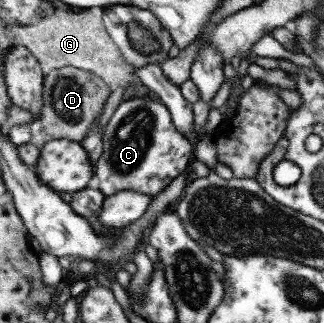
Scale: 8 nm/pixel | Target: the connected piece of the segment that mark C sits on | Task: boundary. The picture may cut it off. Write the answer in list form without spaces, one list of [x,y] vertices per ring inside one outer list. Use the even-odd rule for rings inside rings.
[[[149,97],[121,101],[108,125],[103,128],[103,153],[95,166],[95,175],[100,180],[99,192],[106,198],[121,191],[135,191],[152,198],[162,193],[173,180],[189,170],[194,156],[194,146],[172,123],[170,112],[164,103]]]

